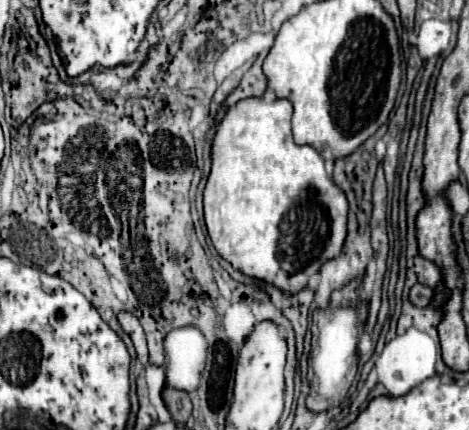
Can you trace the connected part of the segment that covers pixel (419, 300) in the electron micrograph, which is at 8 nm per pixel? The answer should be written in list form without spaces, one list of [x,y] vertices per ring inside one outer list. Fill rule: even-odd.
[[[416,284],[412,290],[410,290],[410,302],[414,306],[428,306],[434,298],[434,290],[430,286],[424,286],[424,284]]]

